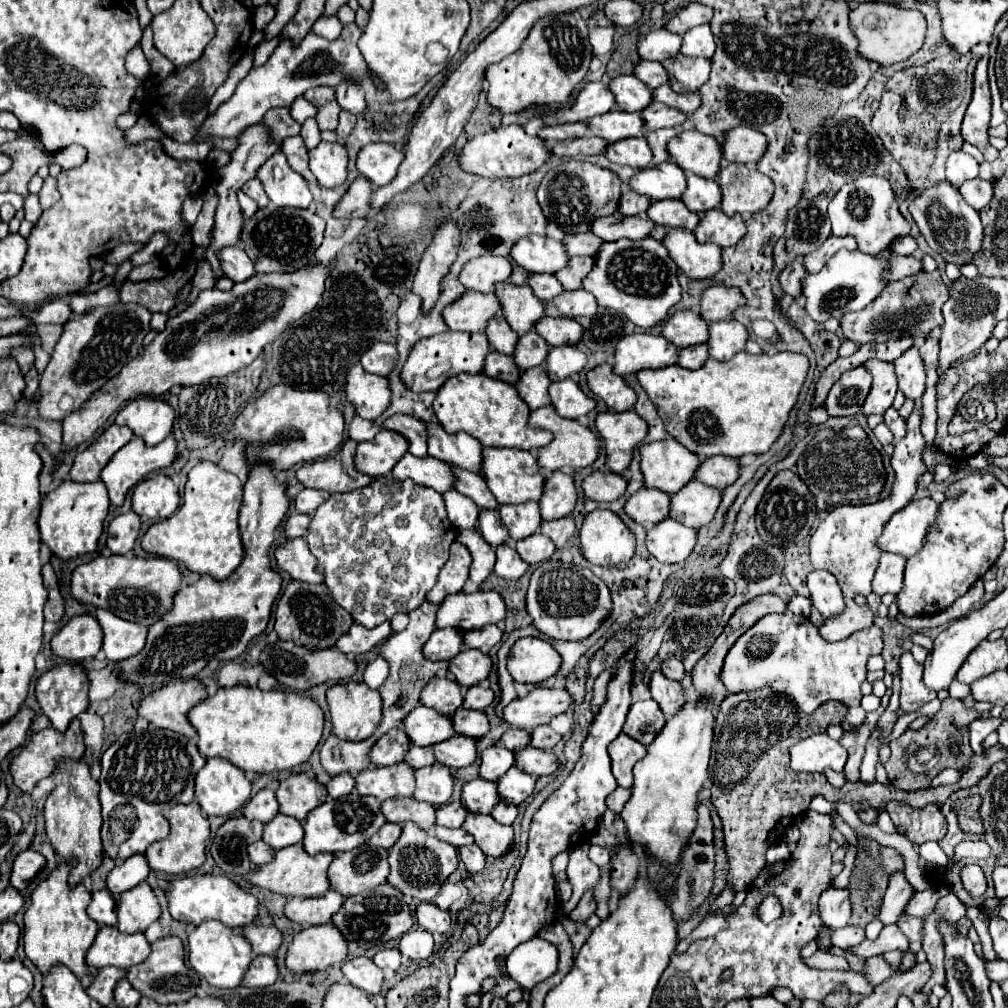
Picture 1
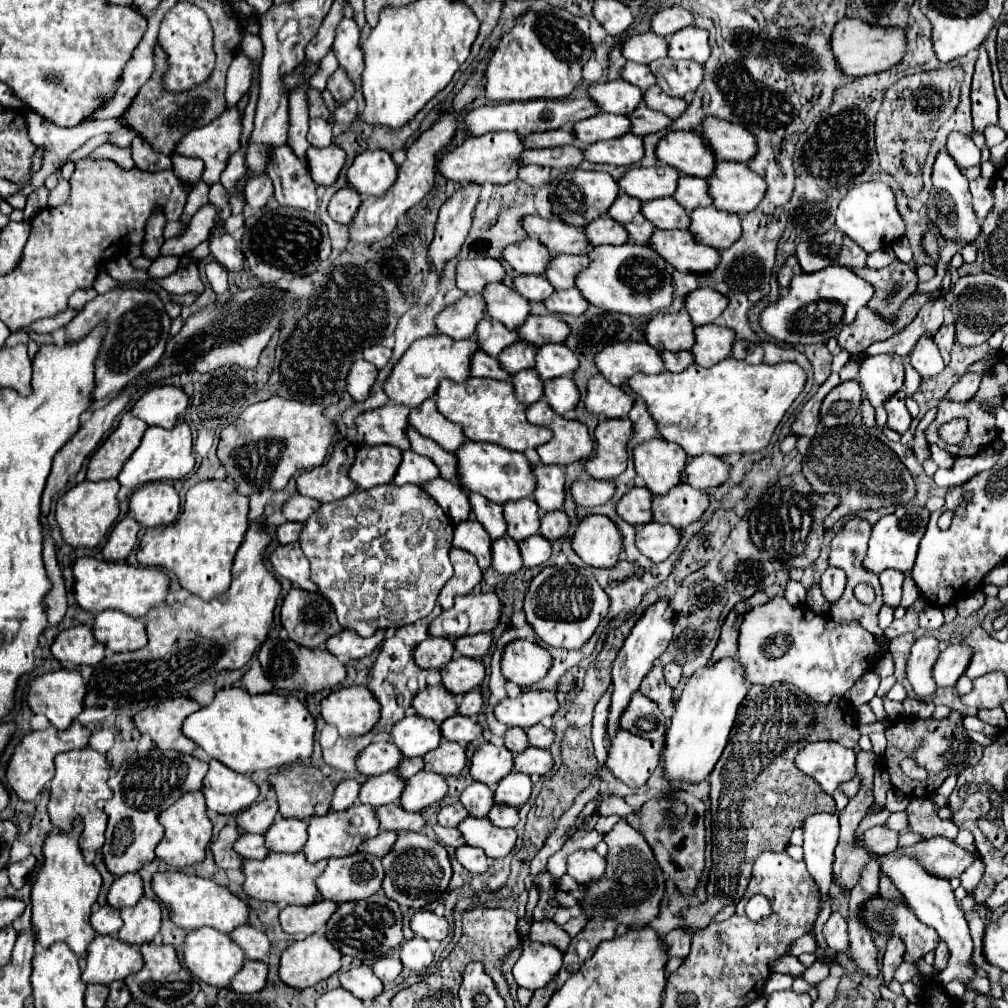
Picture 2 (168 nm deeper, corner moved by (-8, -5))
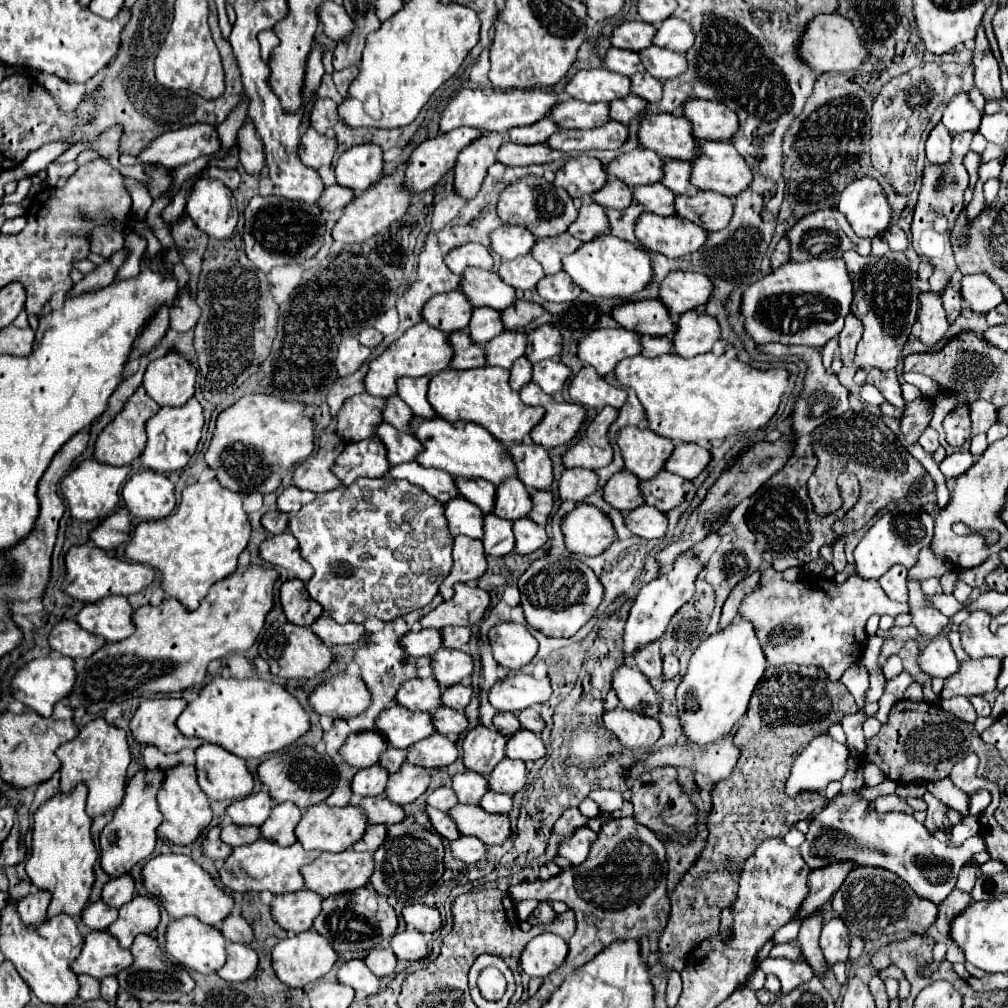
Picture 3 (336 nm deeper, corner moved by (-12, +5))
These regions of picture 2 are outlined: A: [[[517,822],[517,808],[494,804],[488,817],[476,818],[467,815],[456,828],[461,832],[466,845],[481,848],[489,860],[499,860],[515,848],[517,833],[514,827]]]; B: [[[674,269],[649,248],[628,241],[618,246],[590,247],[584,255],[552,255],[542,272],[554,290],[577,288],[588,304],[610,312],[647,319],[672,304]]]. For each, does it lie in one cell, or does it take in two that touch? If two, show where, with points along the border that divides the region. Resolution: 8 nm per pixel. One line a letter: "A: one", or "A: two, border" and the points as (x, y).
A: two, border (488, 817), (494, 825), (513, 828)
B: two, border (585, 253), (588, 259), (587, 265), (574, 277), (574, 286)

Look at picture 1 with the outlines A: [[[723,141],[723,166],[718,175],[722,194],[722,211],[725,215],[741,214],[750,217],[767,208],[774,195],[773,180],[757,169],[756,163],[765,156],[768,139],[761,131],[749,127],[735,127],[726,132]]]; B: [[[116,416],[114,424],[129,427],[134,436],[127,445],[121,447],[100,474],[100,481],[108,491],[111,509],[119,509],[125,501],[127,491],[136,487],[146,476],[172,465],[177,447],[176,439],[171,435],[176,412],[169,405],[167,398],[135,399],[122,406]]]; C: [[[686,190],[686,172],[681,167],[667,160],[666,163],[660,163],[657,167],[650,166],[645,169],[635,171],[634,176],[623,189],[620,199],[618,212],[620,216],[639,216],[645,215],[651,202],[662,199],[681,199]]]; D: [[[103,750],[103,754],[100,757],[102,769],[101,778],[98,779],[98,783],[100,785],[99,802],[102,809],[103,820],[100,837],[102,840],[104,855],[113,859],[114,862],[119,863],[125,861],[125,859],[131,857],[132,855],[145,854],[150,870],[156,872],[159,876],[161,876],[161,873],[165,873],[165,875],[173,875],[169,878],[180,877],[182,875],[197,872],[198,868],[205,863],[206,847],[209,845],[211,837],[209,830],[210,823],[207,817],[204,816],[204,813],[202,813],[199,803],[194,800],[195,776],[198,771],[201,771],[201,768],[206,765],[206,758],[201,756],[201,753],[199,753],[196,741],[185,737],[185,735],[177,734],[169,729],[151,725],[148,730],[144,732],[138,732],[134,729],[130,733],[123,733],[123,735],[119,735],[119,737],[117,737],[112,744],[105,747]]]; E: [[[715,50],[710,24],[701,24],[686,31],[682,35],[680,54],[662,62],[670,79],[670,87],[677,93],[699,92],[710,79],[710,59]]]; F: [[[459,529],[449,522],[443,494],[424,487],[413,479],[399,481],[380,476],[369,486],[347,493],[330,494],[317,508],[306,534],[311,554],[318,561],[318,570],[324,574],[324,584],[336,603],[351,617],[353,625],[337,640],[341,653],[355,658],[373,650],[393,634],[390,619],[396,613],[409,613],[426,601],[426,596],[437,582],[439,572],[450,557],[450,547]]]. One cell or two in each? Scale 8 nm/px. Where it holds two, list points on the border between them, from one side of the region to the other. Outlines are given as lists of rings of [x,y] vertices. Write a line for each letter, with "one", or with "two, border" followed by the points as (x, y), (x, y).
A: two, border (723, 164), (729, 162), (755, 164)
B: two, border (170, 434), (152, 445), (148, 445), (139, 436), (134, 436)
C: two, border (627, 187), (640, 192), (653, 199)
D: two, border (194, 800), (175, 804), (163, 813), (169, 831), (144, 853)
E: two, border (680, 54), (703, 56), (709, 60)
F: two, border (389, 621), (384, 620), (373, 628), (367, 628), (358, 622), (354, 622)

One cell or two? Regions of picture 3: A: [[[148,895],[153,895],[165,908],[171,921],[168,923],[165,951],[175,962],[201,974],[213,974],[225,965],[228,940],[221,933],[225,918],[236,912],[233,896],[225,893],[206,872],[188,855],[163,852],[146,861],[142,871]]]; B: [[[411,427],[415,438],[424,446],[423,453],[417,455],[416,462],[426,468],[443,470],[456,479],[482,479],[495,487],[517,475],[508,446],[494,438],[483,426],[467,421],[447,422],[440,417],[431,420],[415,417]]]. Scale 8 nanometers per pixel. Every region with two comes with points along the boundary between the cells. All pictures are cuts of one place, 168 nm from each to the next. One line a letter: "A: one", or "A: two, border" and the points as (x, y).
A: two, border (171, 919), (185, 915), (195, 915), (202, 921), (215, 925), (218, 928)
B: one

